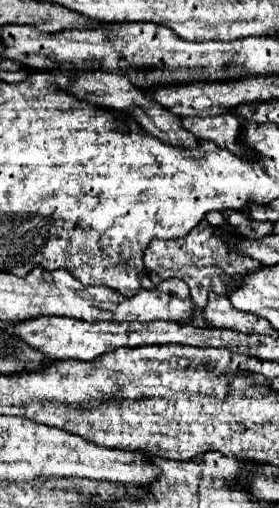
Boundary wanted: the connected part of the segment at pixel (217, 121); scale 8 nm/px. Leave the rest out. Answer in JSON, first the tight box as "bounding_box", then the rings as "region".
{"bounding_box":[182,115,242,155],"region":[[[218,115],[218,117],[188,117],[182,119],[184,129],[188,129],[196,139],[214,141],[216,145],[230,149],[238,155],[242,155],[242,149],[238,147],[238,133],[240,133],[240,121],[236,115]]]}

